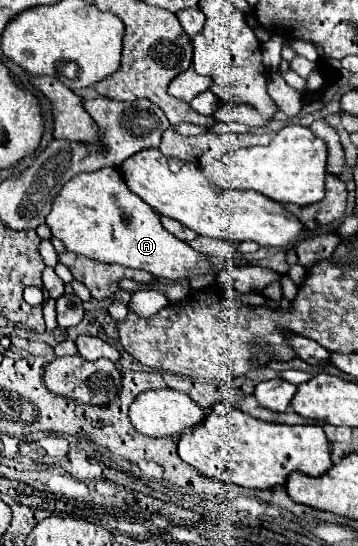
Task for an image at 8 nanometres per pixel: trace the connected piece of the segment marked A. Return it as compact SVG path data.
M115 167L75 175L55 197L47 225L67 251L101 263L119 263L171 281L187 281L197 273L217 273L205 255L163 229L159 215L125 187Z

